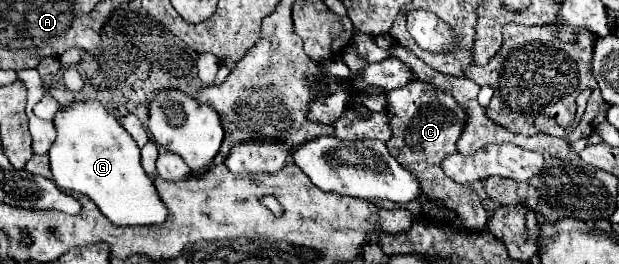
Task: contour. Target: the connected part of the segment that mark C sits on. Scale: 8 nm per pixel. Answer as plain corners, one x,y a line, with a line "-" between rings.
413,80
411,84
405,84
403,88
395,88
387,92
387,116
391,124
391,140
387,142
389,154
413,176
417,176
421,190
439,202
445,202
449,208
457,210
459,218
465,222
467,230
481,232
487,224
487,210
481,204
481,198
477,192
469,186
457,184
441,168
441,160
447,154
455,154
455,142
463,130
465,124
465,110
441,90
433,88
431,84

